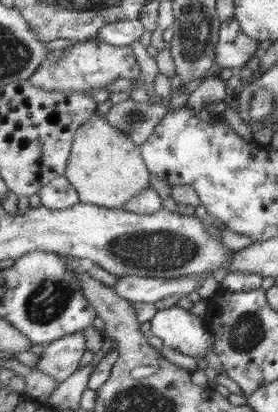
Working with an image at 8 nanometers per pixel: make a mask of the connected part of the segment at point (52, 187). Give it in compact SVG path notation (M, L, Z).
M66 175L55 178L39 192L41 204L52 210L62 210L81 203L79 192Z

